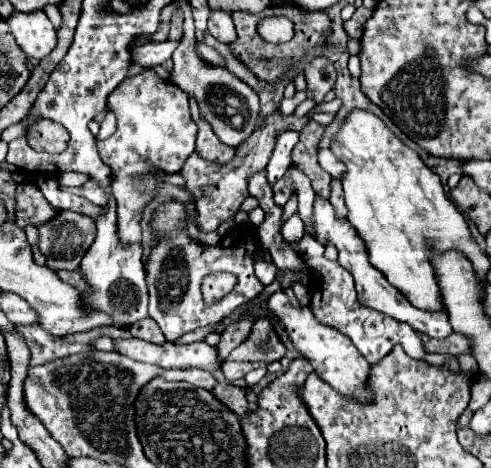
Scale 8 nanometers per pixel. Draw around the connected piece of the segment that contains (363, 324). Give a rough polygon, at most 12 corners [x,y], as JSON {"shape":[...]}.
{"shape":[[303,234],[285,240],[309,266],[315,318],[369,364],[401,344],[425,358],[409,324],[359,304],[351,274]]}

